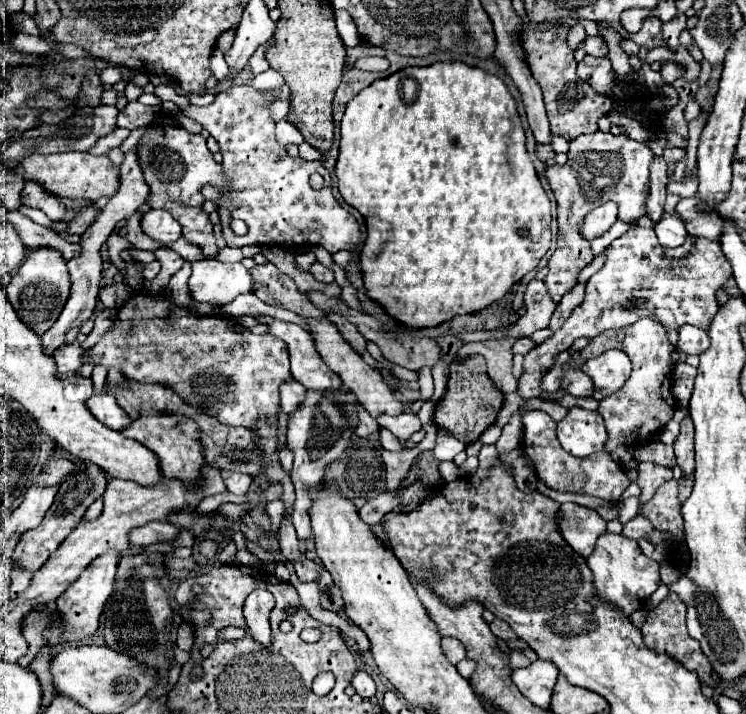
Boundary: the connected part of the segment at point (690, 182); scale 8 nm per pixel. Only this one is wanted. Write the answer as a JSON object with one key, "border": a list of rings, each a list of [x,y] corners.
{"border":[[[682,179],[682,181],[670,181],[668,191],[676,193],[678,197],[694,197],[698,187],[698,179]]]}

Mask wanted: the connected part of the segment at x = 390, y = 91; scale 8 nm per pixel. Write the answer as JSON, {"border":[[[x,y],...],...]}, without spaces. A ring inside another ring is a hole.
{"border":[[[434,63],[430,67],[408,67],[390,75],[388,79],[372,83],[360,91],[348,105],[342,117],[342,137],[336,161],[338,191],[348,205],[358,209],[366,219],[368,237],[360,251],[360,269],[364,277],[366,293],[372,301],[384,307],[384,311],[398,323],[410,329],[438,327],[450,321],[454,315],[478,313],[488,305],[502,299],[514,283],[518,283],[526,273],[536,269],[540,259],[550,249],[550,199],[546,197],[536,169],[526,151],[526,137],[520,125],[514,97],[510,95],[504,81],[498,77],[468,67],[464,63]]]}

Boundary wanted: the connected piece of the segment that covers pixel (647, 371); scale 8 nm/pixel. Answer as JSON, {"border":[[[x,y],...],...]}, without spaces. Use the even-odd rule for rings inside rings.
{"border":[[[642,317],[634,325],[622,327],[618,331],[616,329],[604,331],[602,335],[594,337],[592,343],[586,349],[582,349],[582,359],[590,359],[612,349],[614,341],[620,341],[618,349],[622,349],[630,357],[632,373],[620,391],[600,401],[598,413],[604,417],[610,437],[604,447],[608,453],[612,453],[620,445],[636,447],[646,443],[672,419],[676,409],[676,401],[672,397],[672,377],[670,377],[672,371],[670,355],[674,351],[674,345],[668,341],[666,329],[650,317]]]}

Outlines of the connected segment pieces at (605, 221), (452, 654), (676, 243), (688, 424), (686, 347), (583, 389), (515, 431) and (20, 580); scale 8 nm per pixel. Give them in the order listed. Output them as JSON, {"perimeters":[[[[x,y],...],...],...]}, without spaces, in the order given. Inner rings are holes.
{"perimeters":[[[[608,201],[594,209],[582,223],[582,235],[592,241],[606,233],[614,223],[618,221],[618,205],[614,201]]],[[[444,637],[444,639],[442,639],[442,649],[444,649],[448,661],[454,663],[454,665],[466,657],[464,645],[462,645],[458,639],[454,639],[454,637]]],[[[664,213],[660,223],[656,223],[654,231],[656,231],[662,247],[680,247],[688,237],[684,221],[680,221],[678,215],[666,215]]],[[[690,415],[682,419],[680,423],[680,435],[674,441],[674,451],[678,465],[684,471],[684,477],[694,473],[694,425]]],[[[684,325],[678,329],[678,333],[680,333],[680,339],[678,339],[676,349],[686,355],[700,355],[710,347],[710,337],[704,329]]],[[[578,369],[566,371],[562,389],[574,397],[588,397],[590,395],[590,377]]],[[[516,413],[510,419],[510,423],[502,429],[502,435],[496,443],[498,453],[506,453],[506,451],[512,451],[512,449],[520,447],[520,435],[522,435],[522,423],[520,423],[520,415]]],[[[12,569],[12,585],[10,585],[10,599],[16,599],[18,593],[22,593],[32,579],[32,573],[24,569]]]]}

